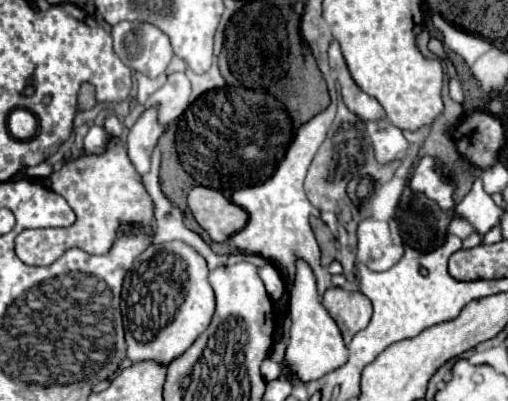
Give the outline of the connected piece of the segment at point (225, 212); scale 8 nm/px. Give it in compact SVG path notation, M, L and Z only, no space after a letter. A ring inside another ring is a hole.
M195 186L189 192L187 204L199 222L199 226L215 240L227 242L235 232L243 230L249 216L243 208L233 204L227 196L217 190Z

